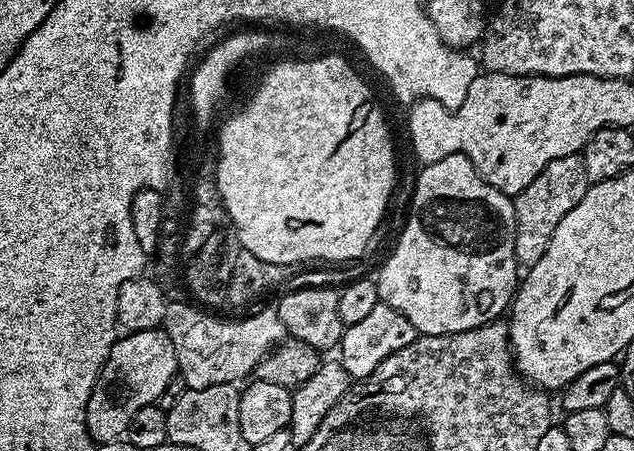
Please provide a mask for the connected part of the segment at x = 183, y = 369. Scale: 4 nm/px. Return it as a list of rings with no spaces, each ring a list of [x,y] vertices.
[[[174,300],[168,302],[162,329],[166,332],[166,336],[170,336],[170,344],[174,344],[176,369],[184,378],[189,390],[210,388],[210,384],[239,383],[240,378],[244,377],[247,379],[255,371],[256,365],[286,337],[284,325],[275,309],[260,310],[257,314],[250,315],[249,318],[238,319],[237,322],[223,322],[220,318],[211,318],[208,315],[211,313],[205,312],[199,305],[188,302],[174,302]]]

